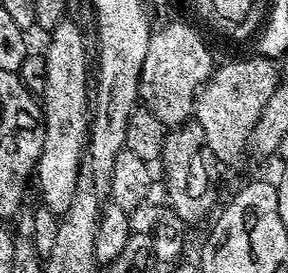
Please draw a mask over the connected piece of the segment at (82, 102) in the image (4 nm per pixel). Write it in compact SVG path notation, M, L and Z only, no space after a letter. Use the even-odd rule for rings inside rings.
M65 18L51 28L48 48L44 53L44 82L42 85L42 127L44 149L36 164L35 179L40 179L40 196L52 212L63 214L76 197L80 176L80 159L86 156L86 141L90 123L90 72L84 54L84 38L71 18Z

